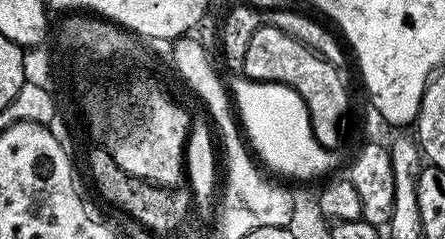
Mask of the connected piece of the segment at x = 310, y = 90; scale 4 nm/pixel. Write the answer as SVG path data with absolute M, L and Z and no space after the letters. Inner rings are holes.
M265 26L252 34L240 72L247 80L259 80L262 84L283 84L296 90L310 115L315 138L325 148L339 147L342 119L346 116L350 96L346 93L346 84L340 74L342 72L324 57L315 53L308 45L300 43L295 36L289 36L284 30Z

